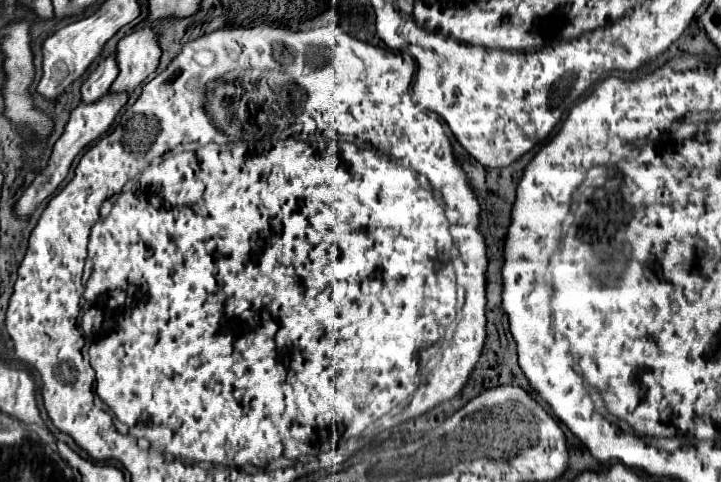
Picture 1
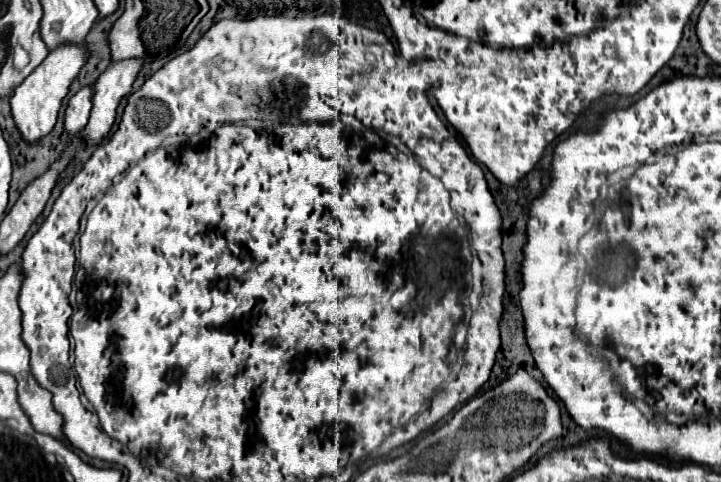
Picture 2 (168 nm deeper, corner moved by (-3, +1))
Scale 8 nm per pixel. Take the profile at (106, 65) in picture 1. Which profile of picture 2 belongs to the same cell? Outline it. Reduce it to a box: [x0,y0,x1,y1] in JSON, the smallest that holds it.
[64,86,92,136]

